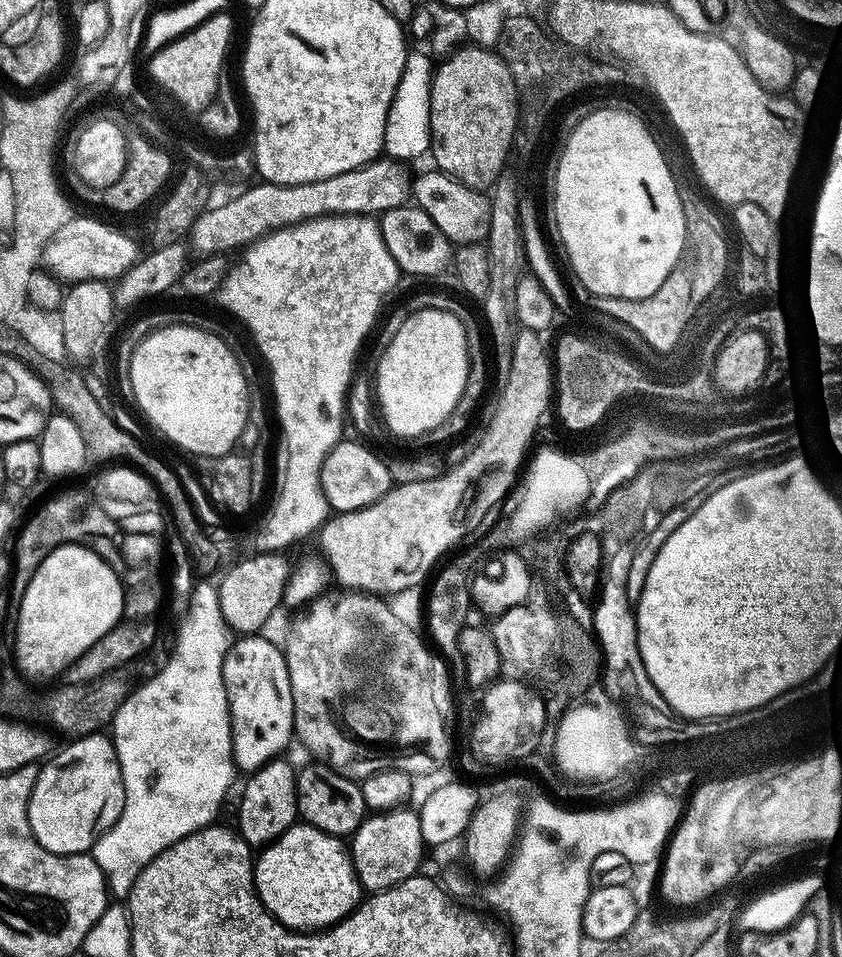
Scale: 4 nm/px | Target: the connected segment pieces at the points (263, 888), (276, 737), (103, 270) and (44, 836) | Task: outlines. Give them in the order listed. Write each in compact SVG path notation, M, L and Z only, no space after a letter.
M297 822L255 857L256 892L264 908L293 930L323 930L356 910L362 889L345 841Z
M244 634L231 645L224 659L224 685L228 695L228 713L232 719L232 759L237 769L251 774L270 760L277 759L280 752L294 736L294 694L290 690L290 674L284 661L281 645L271 644L264 634Z
M77 215L75 219L57 230L44 245L43 267L48 267L53 277L61 282L82 280L119 281L125 272L136 265L138 251L136 244L124 232L103 224L100 220L91 220L88 216Z
M99 731L93 736L82 736L65 744L68 745L40 768L38 778L34 782L34 790L30 794L28 821L34 838L46 850L59 856L78 856L87 853L99 836L110 826L114 826L114 822L118 822L122 814L126 790L111 735Z

